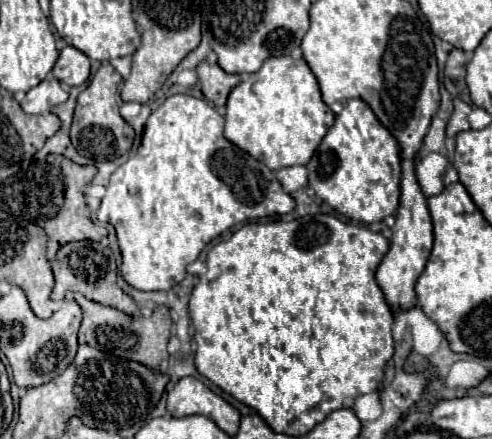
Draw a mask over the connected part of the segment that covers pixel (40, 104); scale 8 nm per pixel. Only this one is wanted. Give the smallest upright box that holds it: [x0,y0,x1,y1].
[20,76,68,114]

